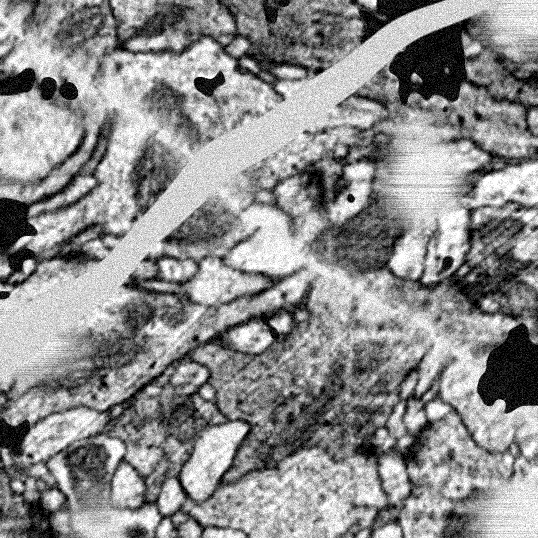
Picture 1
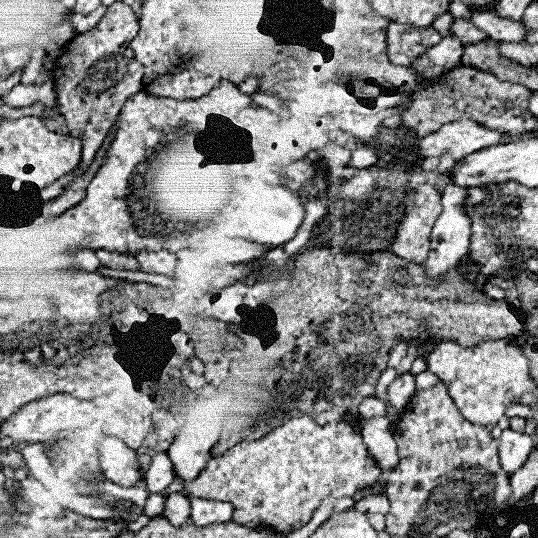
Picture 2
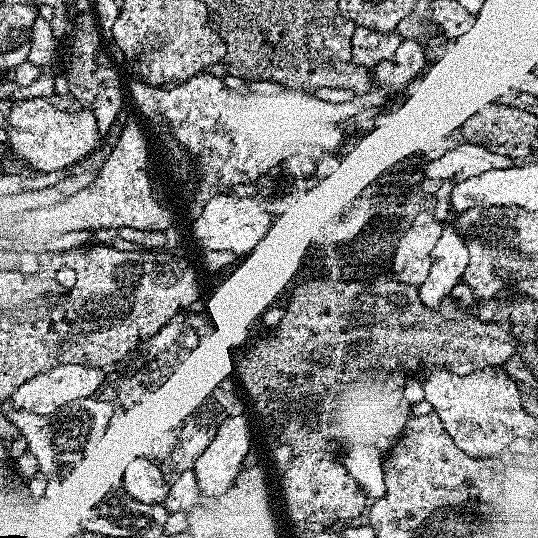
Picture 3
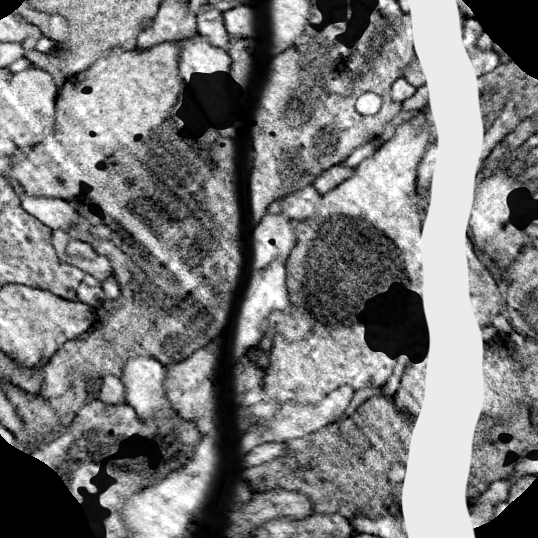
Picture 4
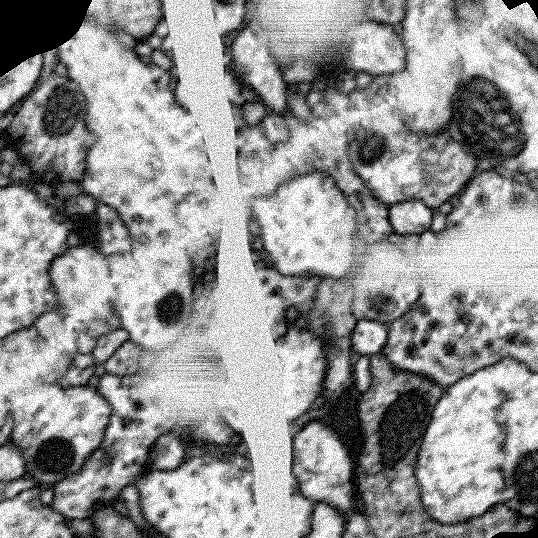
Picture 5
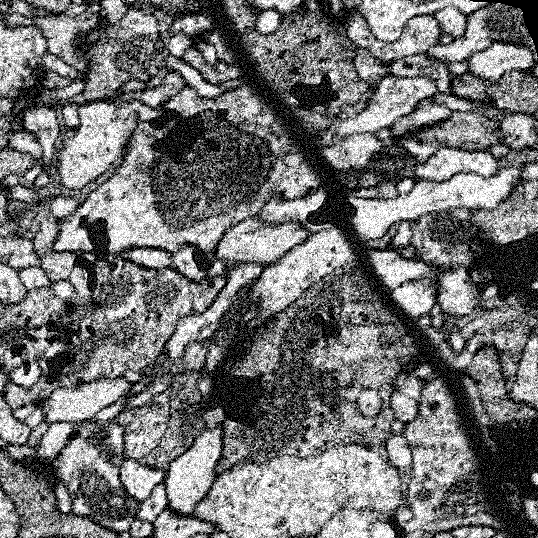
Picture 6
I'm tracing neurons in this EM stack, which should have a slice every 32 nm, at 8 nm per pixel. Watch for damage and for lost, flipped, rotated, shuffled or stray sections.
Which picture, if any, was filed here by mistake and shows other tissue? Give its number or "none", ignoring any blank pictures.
5

